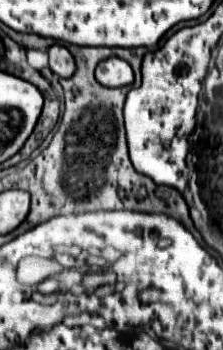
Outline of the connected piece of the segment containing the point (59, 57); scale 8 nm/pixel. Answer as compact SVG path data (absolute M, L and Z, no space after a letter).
M53 45L49 47L49 67L55 75L59 77L69 77L75 71L75 61L71 57L71 53L63 47L63 45Z

